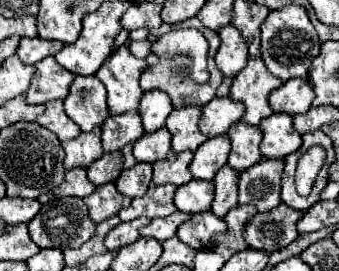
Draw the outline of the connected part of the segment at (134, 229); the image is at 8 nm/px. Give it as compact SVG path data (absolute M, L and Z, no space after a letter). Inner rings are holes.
M138 218L138 220L132 220L132 222L120 222L118 226L114 226L108 232L108 236L106 236L106 248L114 252L114 250L118 250L122 246L128 246L128 244L136 242L140 238L140 234L138 234L140 226L144 226L148 222L150 222L148 218Z

